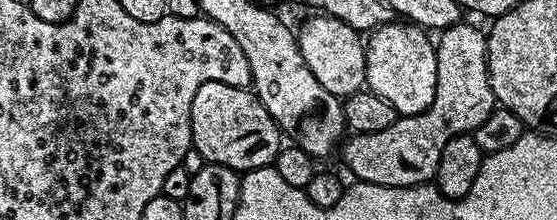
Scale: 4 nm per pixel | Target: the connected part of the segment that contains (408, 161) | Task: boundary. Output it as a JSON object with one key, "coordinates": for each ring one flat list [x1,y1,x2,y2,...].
{"coordinates":[[459,21,437,36,436,97,432,97,432,105,428,105,424,113,403,115,388,125,388,129,380,129,376,133,351,134,341,144,340,155,342,151,342,159,357,182,389,187,419,187,422,183,430,183,438,174,438,162,440,153,444,153,444,145,448,145,452,137,471,134,494,112,496,100,486,68,486,31,466,22]]}

